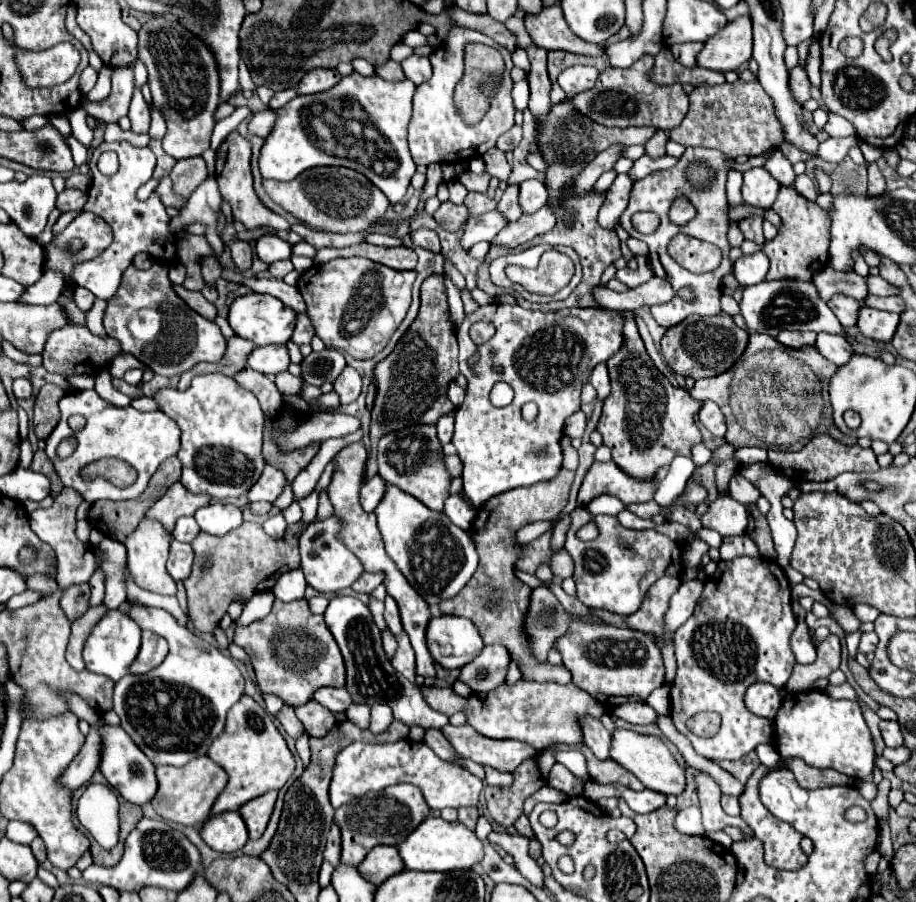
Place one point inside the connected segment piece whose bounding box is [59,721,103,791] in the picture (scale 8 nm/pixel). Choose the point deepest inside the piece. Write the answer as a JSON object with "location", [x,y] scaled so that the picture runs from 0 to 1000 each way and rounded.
{"location":[93,847]}

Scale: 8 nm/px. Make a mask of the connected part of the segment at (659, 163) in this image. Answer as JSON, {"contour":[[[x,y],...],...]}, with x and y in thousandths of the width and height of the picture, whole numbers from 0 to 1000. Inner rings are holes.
{"contour":[[[702,172],[700,176],[695,176],[695,178],[691,181],[691,185],[689,185],[689,190],[687,190],[684,194],[689,196],[689,201],[698,201],[698,198],[706,196],[706,194],[713,192],[713,190],[724,190],[724,187],[737,185],[739,178],[741,178],[741,176],[737,176],[737,174],[730,172],[724,174],[724,176],[717,176],[717,178],[715,178],[715,176],[709,176],[706,172]]]}

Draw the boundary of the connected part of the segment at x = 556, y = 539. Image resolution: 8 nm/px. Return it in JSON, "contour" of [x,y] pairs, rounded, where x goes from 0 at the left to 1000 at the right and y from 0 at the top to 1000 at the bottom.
{"contour":[[[617,571],[617,573],[604,584],[604,591],[602,591],[602,613],[608,613],[608,611],[615,606],[619,584],[621,584],[621,571]]]}

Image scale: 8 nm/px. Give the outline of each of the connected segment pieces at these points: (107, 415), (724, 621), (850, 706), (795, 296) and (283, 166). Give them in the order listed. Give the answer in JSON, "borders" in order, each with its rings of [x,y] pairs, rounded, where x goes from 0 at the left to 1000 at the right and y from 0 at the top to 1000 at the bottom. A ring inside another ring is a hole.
{"borders":[[[[97,431],[97,433],[80,433],[80,436],[73,436],[67,445],[64,445],[64,453],[67,453],[67,467],[62,469],[62,473],[58,476],[58,480],[49,487],[49,500],[51,500],[51,507],[56,509],[56,513],[60,516],[60,522],[67,531],[67,535],[71,540],[80,540],[88,547],[88,551],[95,555],[95,558],[104,558],[108,553],[121,553],[121,555],[132,555],[132,553],[147,553],[152,551],[165,527],[171,522],[171,518],[182,509],[182,507],[189,507],[193,504],[195,500],[195,484],[198,484],[198,478],[195,473],[191,471],[191,467],[187,467],[180,458],[154,458],[145,451],[126,451],[126,449],[117,449],[119,453],[112,451],[112,442],[108,440],[108,436],[104,431]],[[78,460],[91,460],[95,465],[95,471],[86,478],[86,480],[80,480],[80,484],[84,487],[84,498],[78,507],[73,509],[62,509],[60,504],[60,498],[64,493],[64,489],[69,487],[69,473],[73,473],[73,462]],[[110,507],[130,507],[130,509],[139,509],[139,513],[143,513],[152,529],[150,533],[139,540],[139,542],[126,542],[126,540],[117,540],[117,532],[107,529],[97,533],[88,531],[86,527],[86,520],[99,511],[106,511]]],[[[802,618],[802,622],[785,622],[778,637],[781,653],[767,653],[767,662],[759,673],[759,680],[737,702],[737,728],[739,728],[739,753],[733,762],[733,797],[737,806],[754,822],[761,837],[785,844],[785,841],[809,841],[831,824],[842,824],[844,804],[840,797],[831,797],[811,779],[811,771],[818,759],[837,755],[855,762],[864,751],[868,728],[861,717],[861,706],[870,693],[864,677],[864,653],[857,633],[835,618]],[[765,788],[781,788],[787,793],[787,808],[778,819],[767,819],[748,806],[748,799]]],[[[861,766],[846,795],[846,830],[855,841],[877,841],[892,853],[912,853],[931,864],[944,864],[955,853],[951,810],[936,777],[907,775],[901,766]]],[[[861,309],[842,312],[842,314],[831,312],[811,323],[811,331],[807,340],[809,340],[809,349],[816,358],[818,369],[837,369],[842,374],[848,374],[850,367],[866,365],[866,367],[890,367],[890,369],[903,367],[903,369],[920,371],[918,358],[907,347],[907,343],[894,331],[888,314],[861,312]],[[850,358],[853,358],[853,365],[850,365]]],[[[383,81],[379,85],[372,85],[372,90],[361,96],[355,103],[344,105],[326,105],[318,110],[311,119],[302,121],[302,134],[289,154],[283,172],[283,190],[287,198],[300,198],[300,201],[318,201],[329,190],[348,185],[348,183],[374,183],[381,187],[388,187],[396,192],[407,205],[412,205],[427,227],[433,227],[436,221],[440,221],[447,201],[453,192],[453,181],[449,176],[447,163],[444,163],[444,139],[449,132],[449,110],[453,103],[453,92],[449,88],[440,90],[420,90],[414,83],[396,85],[392,81]],[[361,110],[388,110],[396,123],[405,123],[405,154],[392,150],[383,163],[383,159],[366,159],[353,156],[346,143],[337,143],[333,139],[333,123],[353,123],[359,119]]]]}

